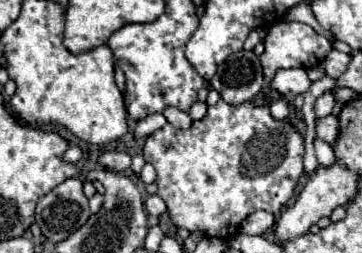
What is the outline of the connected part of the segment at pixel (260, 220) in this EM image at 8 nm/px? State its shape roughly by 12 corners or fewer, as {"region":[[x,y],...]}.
{"region":[[253,211],[241,233],[263,235],[275,225],[269,211]]}

